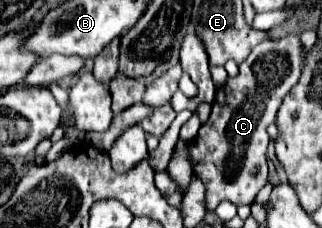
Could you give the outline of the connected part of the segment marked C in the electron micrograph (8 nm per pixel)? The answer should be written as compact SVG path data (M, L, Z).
M286 36L280 40L260 42L250 56L240 64L240 74L236 78L228 78L228 82L216 90L216 102L212 104L212 114L206 124L202 124L198 136L188 144L190 162L194 166L196 176L204 182L208 194L208 210L214 210L222 200L230 200L232 204L252 204L256 194L266 186L268 164L266 164L266 148L268 148L268 124L274 122L276 112L290 92L290 88L298 82L302 72L306 50L298 36Z

